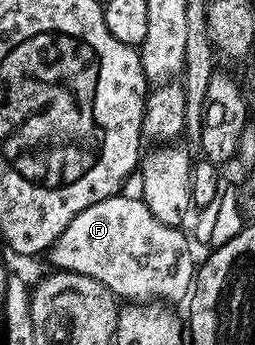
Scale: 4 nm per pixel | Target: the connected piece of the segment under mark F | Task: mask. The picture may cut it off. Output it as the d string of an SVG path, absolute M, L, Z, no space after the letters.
M115 195L84 207L68 227L55 239L49 250L59 270L70 270L80 275L91 276L108 287L115 298L126 303L174 303L170 301L187 300L196 276L196 260L190 250L190 241L179 226L168 226L156 219L145 202L134 197Z

